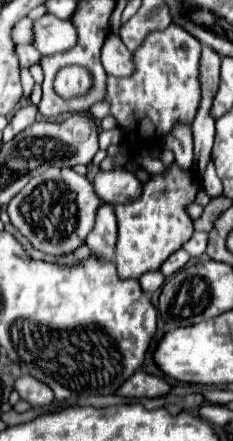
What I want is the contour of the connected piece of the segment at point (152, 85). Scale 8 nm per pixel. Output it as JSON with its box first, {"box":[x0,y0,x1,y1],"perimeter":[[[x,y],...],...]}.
{"box":[106,24,200,144],"perimeter":[[[172,24],[168,26],[168,30],[150,34],[144,42],[144,46],[140,46],[140,50],[136,50],[134,54],[134,62],[136,62],[136,74],[130,78],[112,78],[108,76],[108,88],[106,88],[106,102],[112,104],[112,116],[118,120],[118,126],[124,130],[126,142],[132,144],[134,140],[134,130],[140,126],[142,130],[156,130],[160,132],[160,136],[168,134],[174,126],[176,120],[180,122],[192,122],[200,104],[200,82],[198,82],[198,60],[200,60],[200,42],[196,42],[196,38],[192,38],[186,30],[180,30],[180,26]]]}

